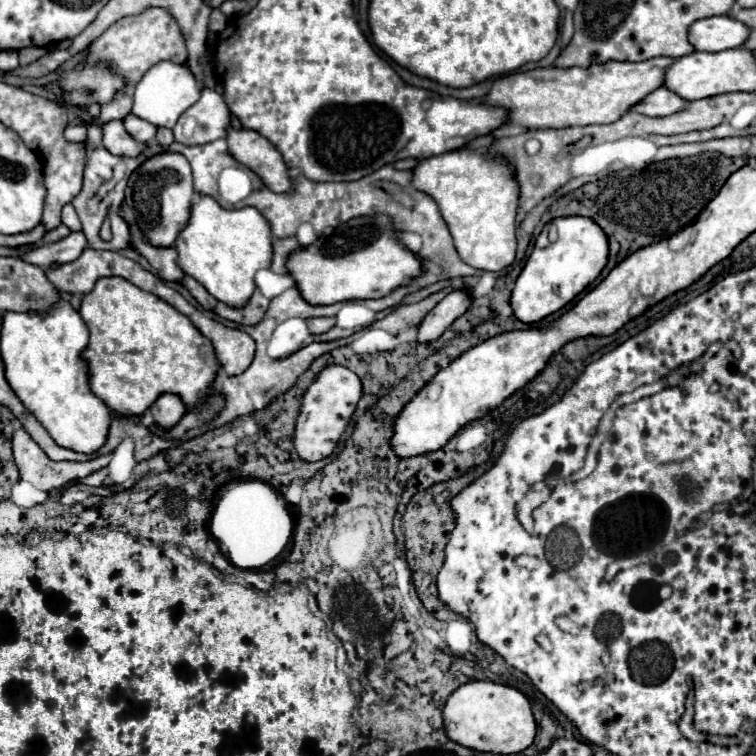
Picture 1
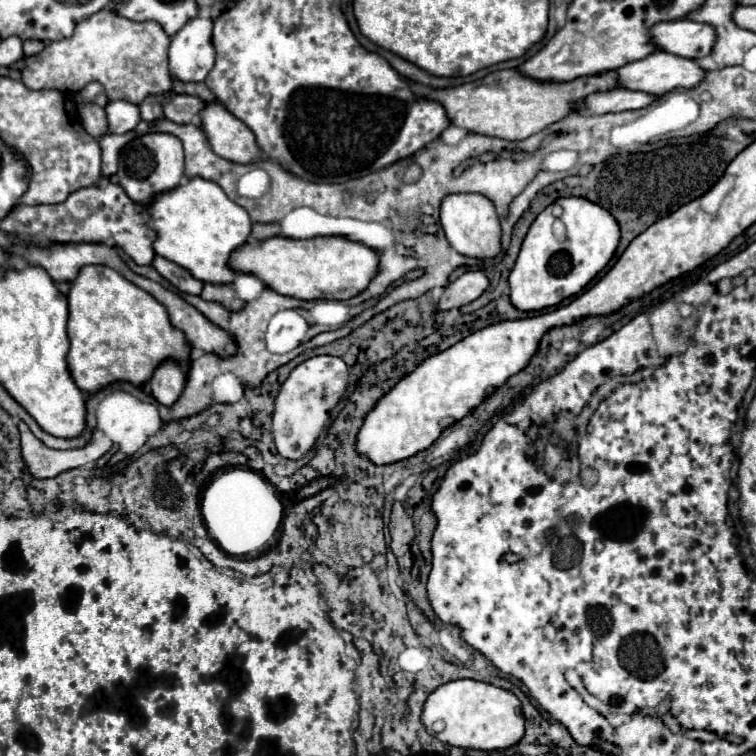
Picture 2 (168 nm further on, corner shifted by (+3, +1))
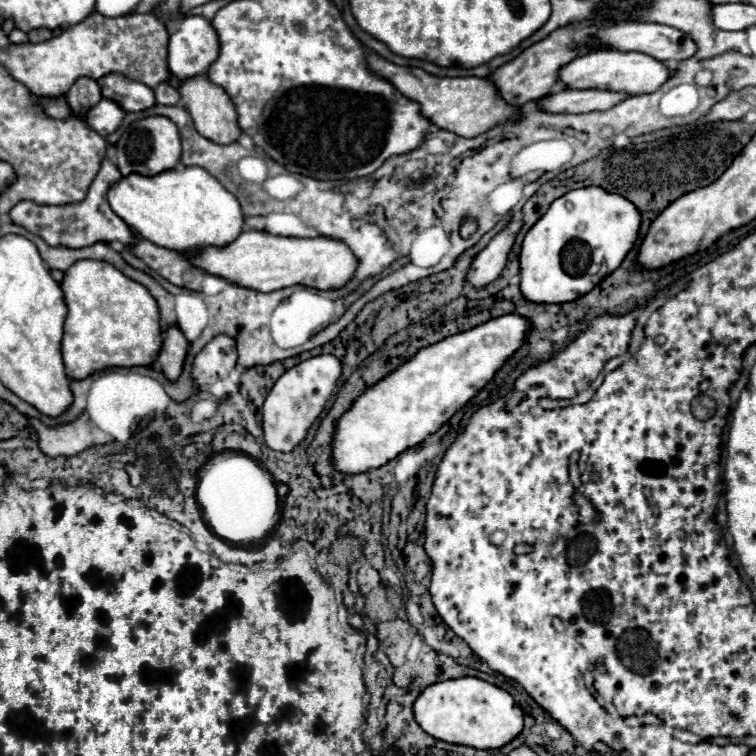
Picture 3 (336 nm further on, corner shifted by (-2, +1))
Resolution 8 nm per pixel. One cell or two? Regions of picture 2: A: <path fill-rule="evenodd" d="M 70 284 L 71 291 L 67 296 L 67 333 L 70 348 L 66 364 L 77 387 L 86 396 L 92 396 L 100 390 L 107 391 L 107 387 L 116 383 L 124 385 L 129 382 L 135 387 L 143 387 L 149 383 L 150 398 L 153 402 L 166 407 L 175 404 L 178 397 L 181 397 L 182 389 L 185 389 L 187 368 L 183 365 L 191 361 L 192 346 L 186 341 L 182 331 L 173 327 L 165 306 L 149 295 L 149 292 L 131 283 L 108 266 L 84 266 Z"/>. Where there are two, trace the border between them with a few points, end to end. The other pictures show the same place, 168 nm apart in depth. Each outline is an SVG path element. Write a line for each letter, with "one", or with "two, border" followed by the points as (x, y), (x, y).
A: two, border (182, 365), (171, 359), (164, 360), (154, 370), (149, 378), (149, 382)

